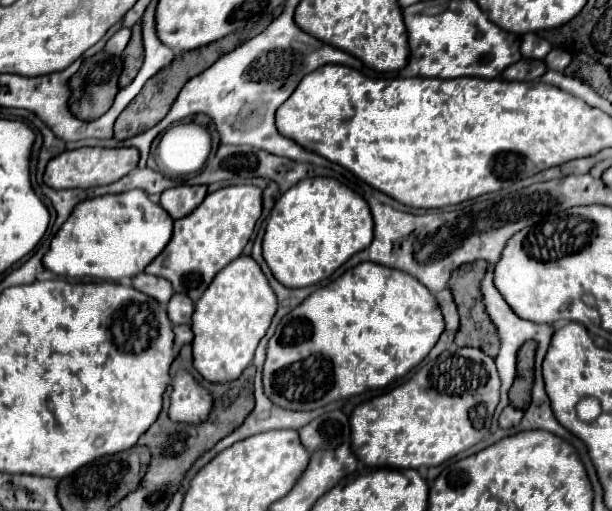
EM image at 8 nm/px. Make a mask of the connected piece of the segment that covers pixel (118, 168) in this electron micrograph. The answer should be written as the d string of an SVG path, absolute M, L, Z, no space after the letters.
M76 148L52 158L44 172L44 182L56 190L60 188L94 188L120 180L136 168L140 152L136 148Z

